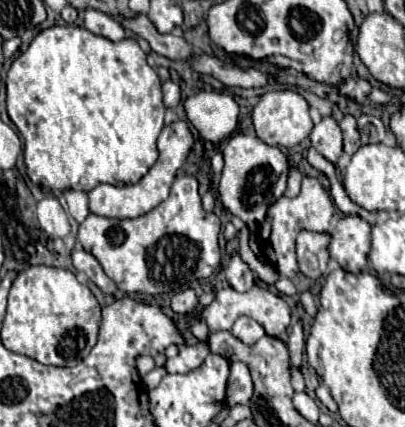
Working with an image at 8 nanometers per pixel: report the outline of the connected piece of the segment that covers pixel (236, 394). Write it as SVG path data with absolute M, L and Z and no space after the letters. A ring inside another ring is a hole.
M242 362L230 364L230 378L228 378L228 390L226 390L226 404L248 404L252 396L252 378L250 370Z

